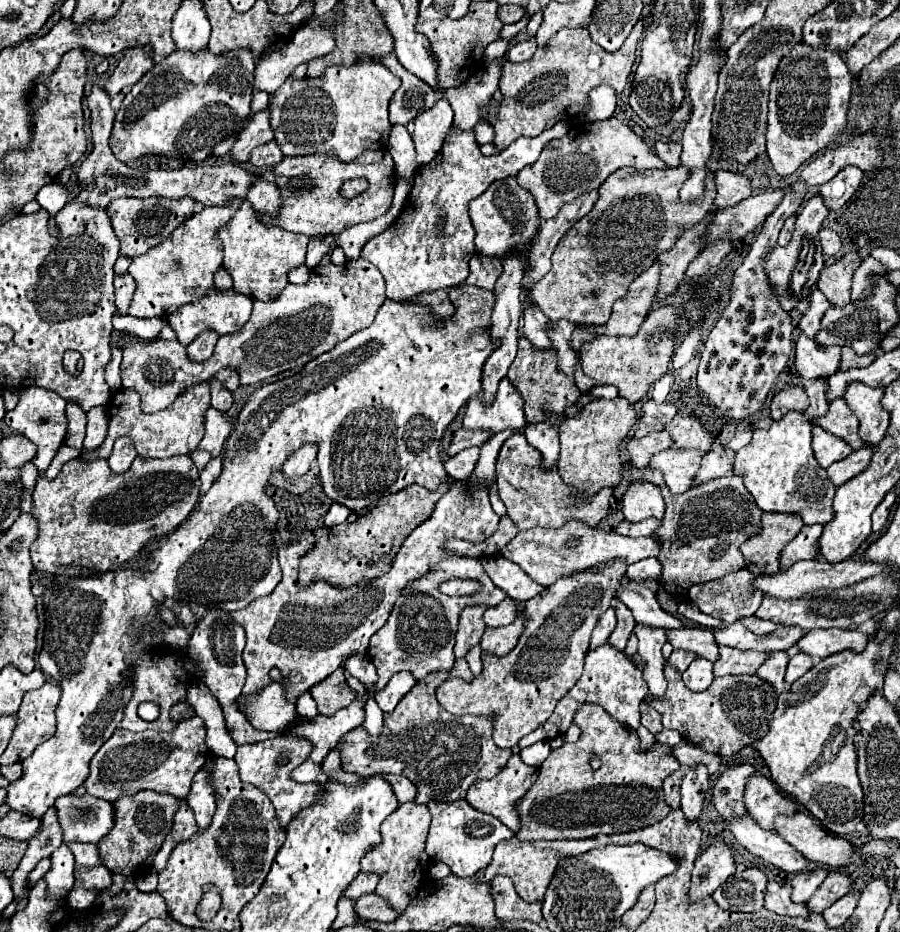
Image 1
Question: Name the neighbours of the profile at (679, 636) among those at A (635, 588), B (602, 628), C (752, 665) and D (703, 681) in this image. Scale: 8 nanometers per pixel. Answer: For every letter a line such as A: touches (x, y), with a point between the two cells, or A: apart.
A: touches (674, 628)
B: apart
C: touches (718, 655)
D: touches (705, 658)

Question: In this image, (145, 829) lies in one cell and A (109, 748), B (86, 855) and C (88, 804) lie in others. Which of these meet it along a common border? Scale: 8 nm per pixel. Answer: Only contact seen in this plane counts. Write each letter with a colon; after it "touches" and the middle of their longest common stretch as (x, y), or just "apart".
A: touches (147, 789)
B: touches (99, 856)
C: touches (112, 825)

